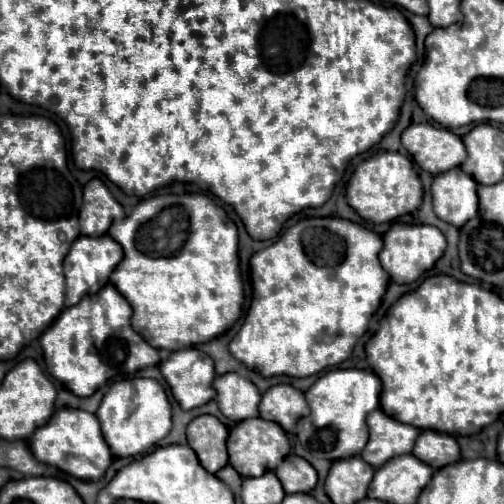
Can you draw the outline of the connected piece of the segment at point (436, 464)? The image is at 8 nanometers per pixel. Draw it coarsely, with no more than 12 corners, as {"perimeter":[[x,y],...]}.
{"perimeter":[[422,430],[412,454],[438,470],[460,460],[450,434]]}

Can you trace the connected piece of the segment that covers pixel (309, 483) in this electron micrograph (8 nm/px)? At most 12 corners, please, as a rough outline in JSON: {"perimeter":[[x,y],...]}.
{"perimeter":[[288,454],[274,472],[286,492],[310,492],[314,466]]}

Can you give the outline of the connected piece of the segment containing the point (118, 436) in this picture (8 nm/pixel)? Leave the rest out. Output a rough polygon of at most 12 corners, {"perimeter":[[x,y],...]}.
{"perimeter":[[154,378],[110,384],[96,416],[114,456],[142,456],[172,428]]}

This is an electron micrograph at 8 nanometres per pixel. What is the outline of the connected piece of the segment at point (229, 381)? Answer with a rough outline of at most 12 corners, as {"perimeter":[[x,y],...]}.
{"perimeter":[[236,372],[216,376],[218,408],[238,422],[258,416],[260,390]]}

